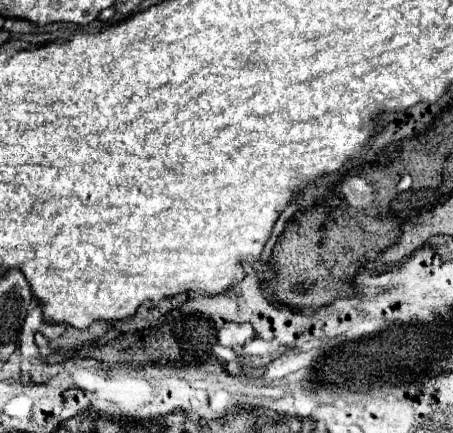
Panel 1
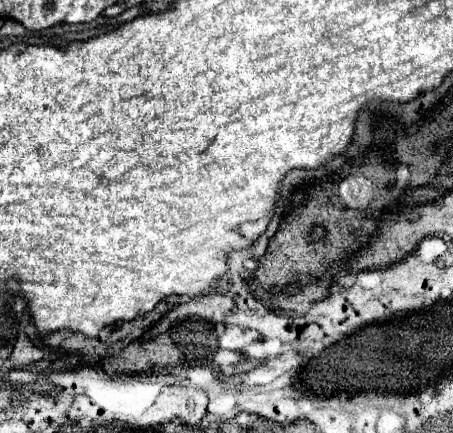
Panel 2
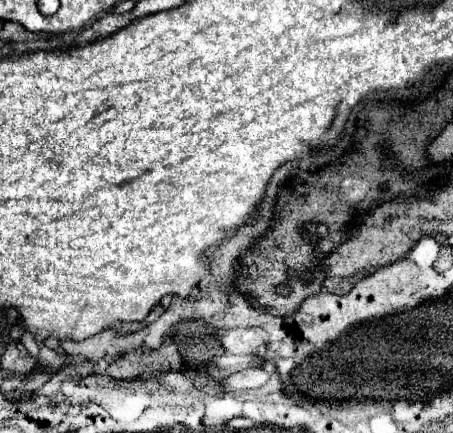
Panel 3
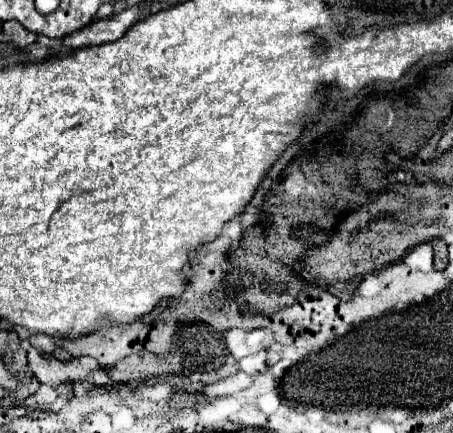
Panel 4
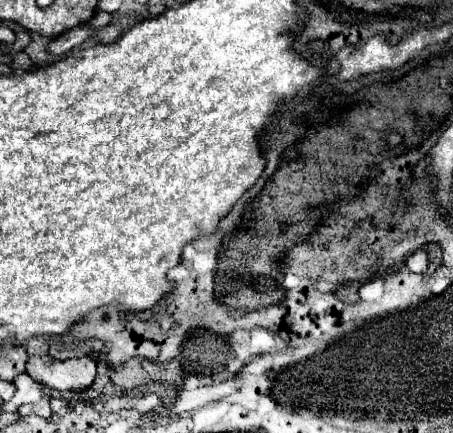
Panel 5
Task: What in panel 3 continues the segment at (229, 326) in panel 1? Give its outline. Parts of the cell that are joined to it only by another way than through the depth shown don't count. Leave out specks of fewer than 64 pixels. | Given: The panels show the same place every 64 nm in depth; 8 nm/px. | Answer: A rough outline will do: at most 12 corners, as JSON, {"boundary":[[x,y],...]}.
{"boundary":[[232,328],[222,338],[232,354],[254,354],[268,342],[260,328]]}

